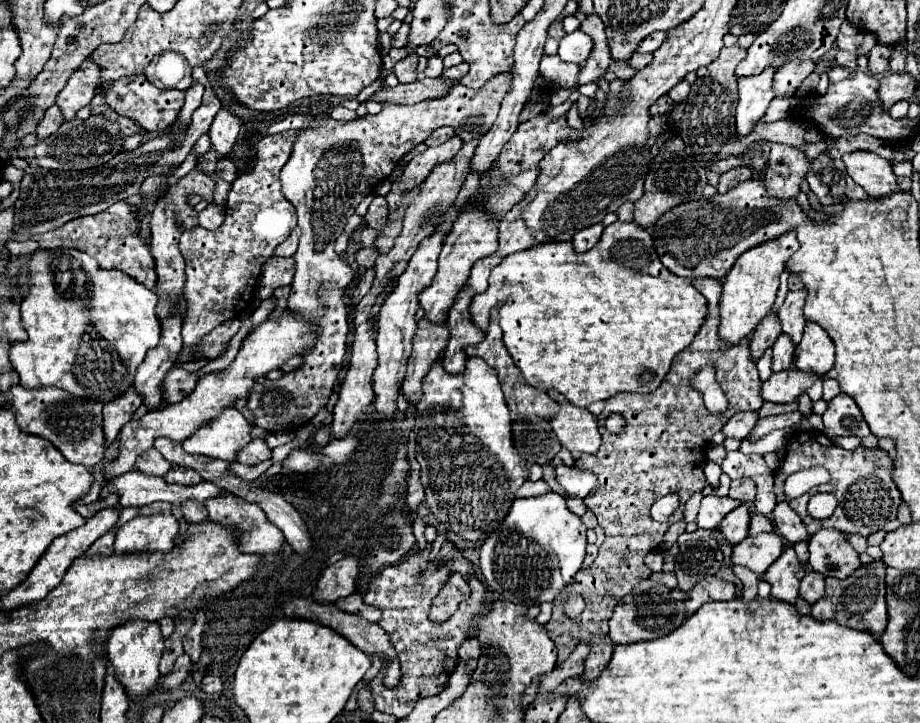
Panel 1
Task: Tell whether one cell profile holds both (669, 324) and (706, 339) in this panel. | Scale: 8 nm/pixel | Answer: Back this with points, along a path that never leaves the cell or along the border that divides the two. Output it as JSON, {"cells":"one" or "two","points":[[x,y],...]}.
{"cells":"two","points":[[663,381],[671,369],[674,357],[692,343],[709,313],[707,299],[694,287],[693,280]]}

